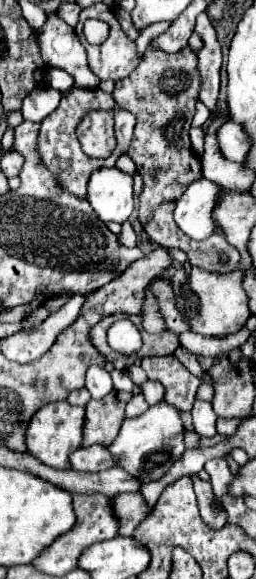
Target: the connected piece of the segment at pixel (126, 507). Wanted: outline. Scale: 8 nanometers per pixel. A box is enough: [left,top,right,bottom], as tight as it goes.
[112,492,152,536]

